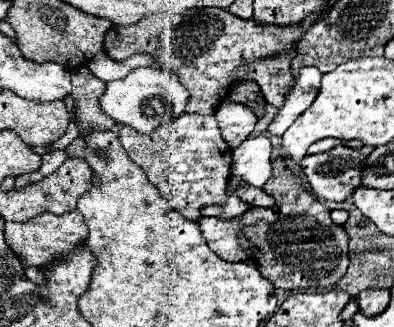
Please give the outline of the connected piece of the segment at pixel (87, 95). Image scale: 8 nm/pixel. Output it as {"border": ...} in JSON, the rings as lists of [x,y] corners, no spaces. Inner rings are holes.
{"border":[[[78,68],[72,72],[72,98],[76,106],[76,118],[80,136],[90,130],[112,130],[116,122],[100,110],[100,96],[104,94],[106,84],[92,76],[88,68]]]}

